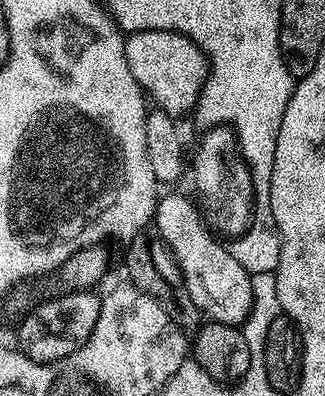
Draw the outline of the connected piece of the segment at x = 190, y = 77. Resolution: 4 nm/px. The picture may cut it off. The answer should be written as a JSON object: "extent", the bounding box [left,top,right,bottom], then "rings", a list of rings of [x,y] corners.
{"extent":[123,29,208,119],"rings":[[[140,29],[125,36],[123,49],[126,51],[130,75],[138,79],[140,88],[151,100],[152,97],[156,100],[153,101],[155,108],[177,119],[183,118],[183,113],[191,114],[195,110],[208,78],[208,58],[190,38],[180,33]]]}

